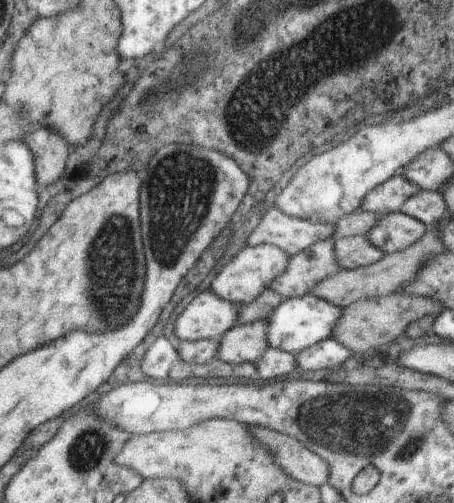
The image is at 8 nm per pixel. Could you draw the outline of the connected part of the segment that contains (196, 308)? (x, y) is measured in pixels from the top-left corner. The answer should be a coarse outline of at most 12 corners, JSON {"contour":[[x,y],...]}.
{"contour":[[206,286],[181,312],[171,337],[219,340],[239,306]]}

